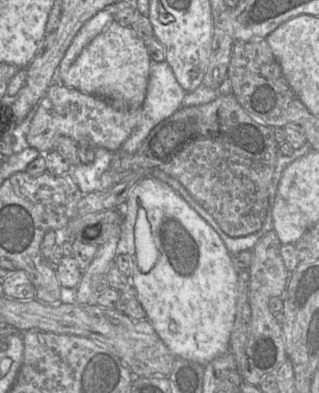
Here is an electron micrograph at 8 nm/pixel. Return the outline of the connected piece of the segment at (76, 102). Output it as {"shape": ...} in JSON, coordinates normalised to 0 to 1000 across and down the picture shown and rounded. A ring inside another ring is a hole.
{"shape":[[[169,206],[110,275],[110,293],[82,344],[82,364],[132,394],[176,379],[182,349],[207,346],[241,364],[254,356],[276,356],[301,374],[357,387],[379,379],[386,364],[433,318],[439,300],[442,275],[389,277],[323,249],[216,224],[191,206]]]}

